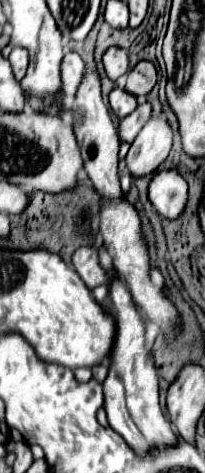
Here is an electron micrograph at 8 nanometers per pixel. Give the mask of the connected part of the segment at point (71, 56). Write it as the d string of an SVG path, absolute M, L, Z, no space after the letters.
M67 51L63 57L63 67L61 67L61 77L63 77L63 93L67 101L73 101L81 79L83 79L83 71L85 71L85 63L81 61L81 57L73 51Z

